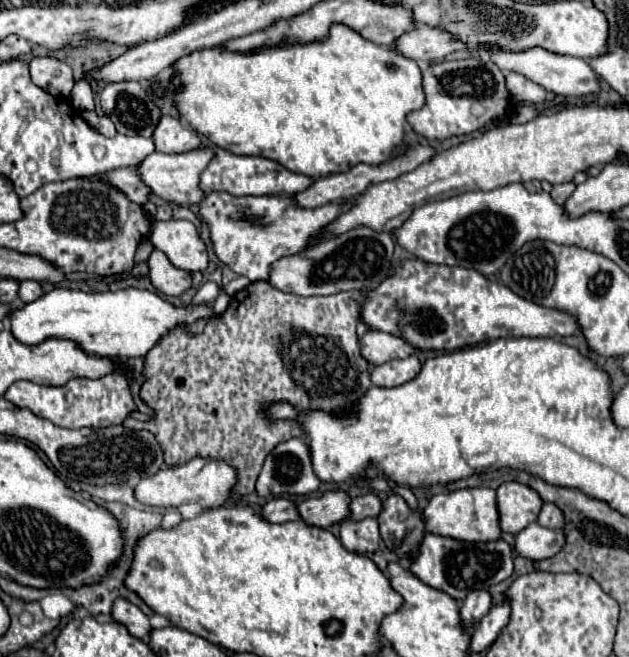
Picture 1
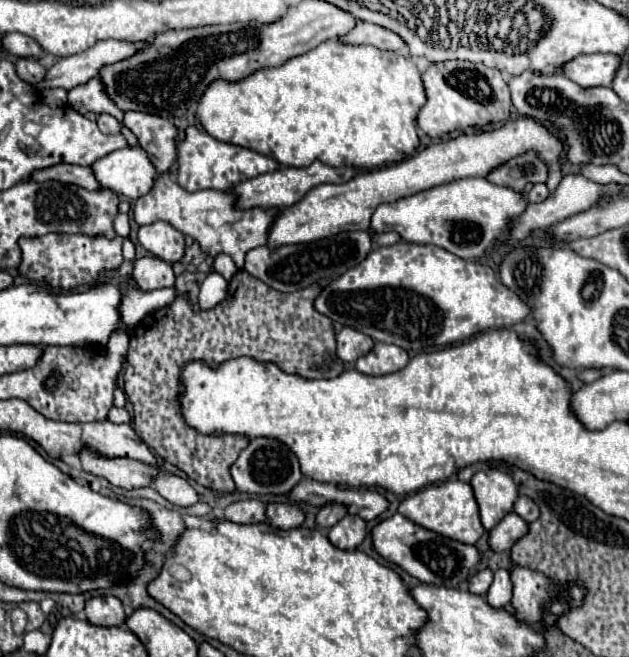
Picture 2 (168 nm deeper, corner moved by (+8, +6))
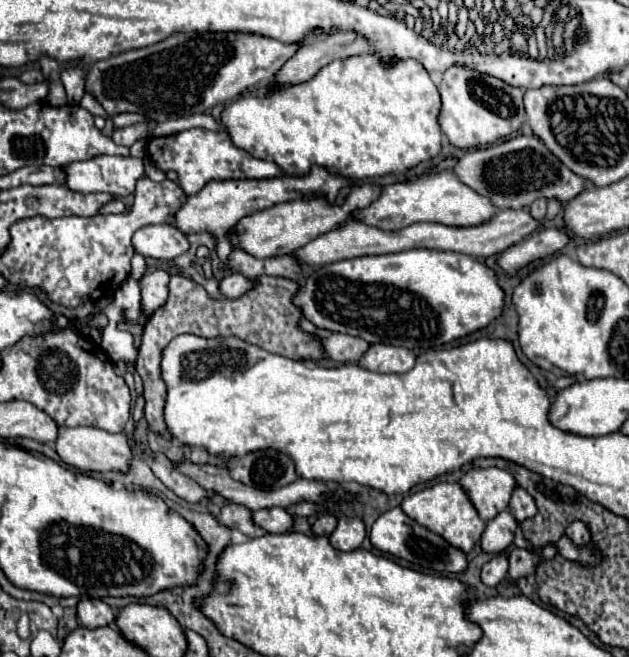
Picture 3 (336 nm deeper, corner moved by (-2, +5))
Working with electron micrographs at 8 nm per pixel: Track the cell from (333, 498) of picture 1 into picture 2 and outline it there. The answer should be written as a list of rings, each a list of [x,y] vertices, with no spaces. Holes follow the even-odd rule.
[[[269,503],[267,505],[267,523],[277,529],[293,529],[303,525],[305,513],[297,505],[289,503]]]

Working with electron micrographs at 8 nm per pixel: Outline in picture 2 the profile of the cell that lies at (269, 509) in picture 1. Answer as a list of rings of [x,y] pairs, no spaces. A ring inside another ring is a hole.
[[[243,499],[225,509],[225,519],[233,523],[261,523],[265,521],[265,503],[261,499]]]

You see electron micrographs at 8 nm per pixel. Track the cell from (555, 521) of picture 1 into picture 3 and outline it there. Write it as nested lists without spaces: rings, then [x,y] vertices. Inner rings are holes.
[[[515,486],[515,490],[513,490],[513,494],[511,494],[511,502],[509,502],[509,510],[511,510],[511,514],[519,520],[519,522],[523,522],[525,518],[531,518],[531,516],[535,516],[535,512],[537,512],[537,506],[535,506],[535,502],[533,502],[533,498],[523,490],[523,488],[519,488],[519,486]]]

